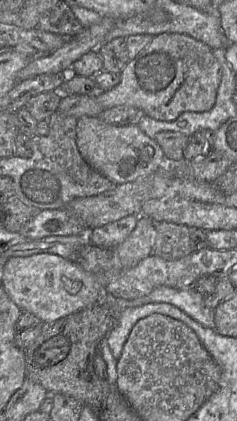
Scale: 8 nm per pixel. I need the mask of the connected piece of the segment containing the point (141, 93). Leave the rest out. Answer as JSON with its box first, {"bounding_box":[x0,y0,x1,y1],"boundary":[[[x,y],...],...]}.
{"bounding_box":[95,33,221,121],"boundary":[[[163,33],[152,41],[120,73],[120,82],[110,90],[98,91],[95,100],[104,110],[127,105],[160,121],[173,121],[184,112],[206,112],[216,101],[221,65],[205,43],[181,33]]]}

